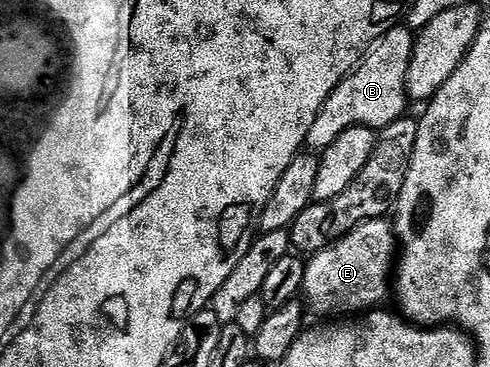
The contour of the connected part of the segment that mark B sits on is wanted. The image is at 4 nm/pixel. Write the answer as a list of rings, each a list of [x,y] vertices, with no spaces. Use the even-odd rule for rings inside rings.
[[[390,27],[375,44],[369,46],[369,52],[362,57],[361,64],[330,93],[321,110],[309,122],[309,133],[305,136],[308,148],[324,151],[353,125],[365,125],[374,131],[386,129],[406,112],[405,76],[415,37],[408,28],[397,28]]]

